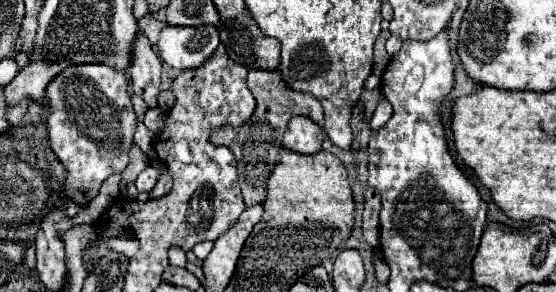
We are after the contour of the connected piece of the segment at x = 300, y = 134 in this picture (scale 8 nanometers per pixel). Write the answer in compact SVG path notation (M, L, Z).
M293 117L283 135L283 147L303 155L311 155L321 151L323 139L325 139L325 131L321 129L321 125L305 117Z

